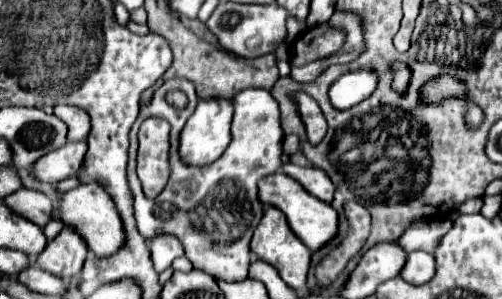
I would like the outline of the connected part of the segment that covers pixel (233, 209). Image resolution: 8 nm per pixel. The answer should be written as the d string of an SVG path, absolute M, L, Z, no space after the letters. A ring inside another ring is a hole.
M186 79L164 81L150 105L140 107L140 115L130 131L128 149L128 183L134 195L134 217L142 237L150 239L160 233L170 233L184 245L186 257L198 269L222 279L222 281L244 281L250 267L250 239L252 231L262 219L262 205L258 201L258 181L280 169L282 155L282 127L278 101L264 89L244 89L234 97L234 119L232 119L232 141L216 163L196 169L186 167L178 157L180 131L193 114L199 99L194 85ZM180 89L188 98L184 109L176 109L166 101L166 93ZM148 117L162 117L170 123L170 179L164 191L156 199L146 199L136 172L138 149L138 127Z

